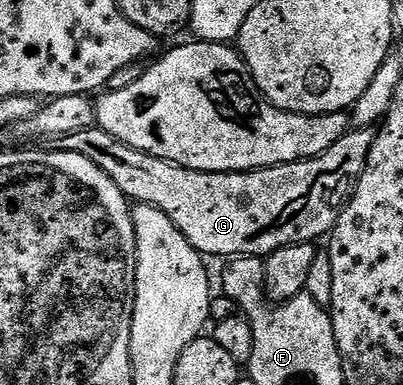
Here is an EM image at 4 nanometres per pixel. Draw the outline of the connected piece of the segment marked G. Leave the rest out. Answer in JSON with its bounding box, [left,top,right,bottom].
[55,126,374,258]

